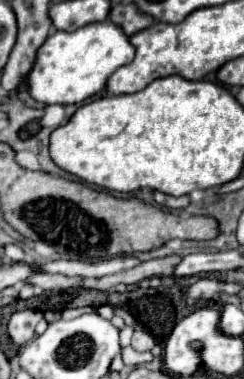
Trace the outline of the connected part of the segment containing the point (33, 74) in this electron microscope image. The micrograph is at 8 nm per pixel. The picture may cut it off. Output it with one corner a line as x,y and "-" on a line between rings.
102,21
90,23
76,31
56,31
50,35
38,51
36,65
28,75
28,87
32,99
44,105
74,105
106,89
110,75
134,59
134,47
124,29
116,23

